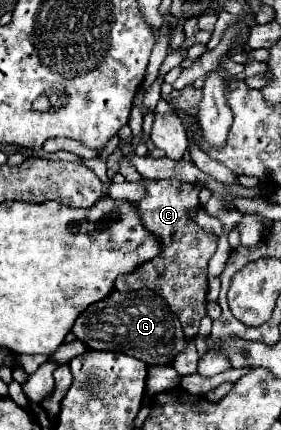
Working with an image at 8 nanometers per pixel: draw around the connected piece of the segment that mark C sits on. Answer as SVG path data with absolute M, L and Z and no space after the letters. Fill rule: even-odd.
M127 159L119 161L119 173L131 183L145 185L147 189L145 199L135 201L133 207L137 209L143 221L143 227L155 237L159 237L157 241L159 241L161 253L145 261L143 265L139 265L135 271L119 275L115 279L115 289L119 291L133 291L141 287L155 289L169 303L169 307L177 313L177 317L181 319L183 331L187 333L187 337L191 337L199 331L199 321L207 313L205 309L207 305L207 299L205 299L207 297L207 263L217 249L217 237L205 233L189 215L191 211L197 211L201 207L199 197L197 197L201 189L195 189L195 185L183 185L183 181L143 179L139 173L135 173L135 169L131 169L131 165L127 165Z

